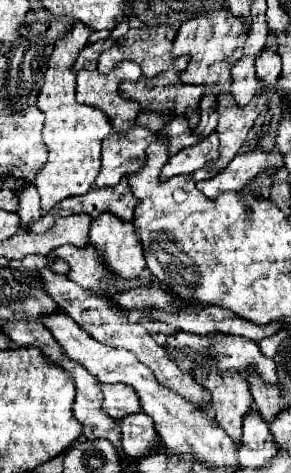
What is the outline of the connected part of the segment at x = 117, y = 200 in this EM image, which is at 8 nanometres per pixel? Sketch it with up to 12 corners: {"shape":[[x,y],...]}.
{"shape":[[125,175],[113,187],[97,187],[63,199],[51,211],[113,213],[133,221],[137,199]]}

